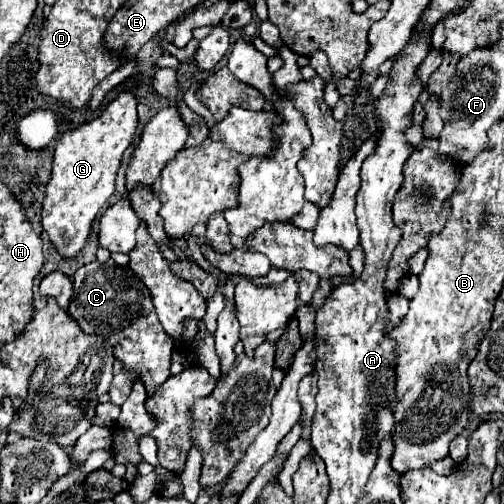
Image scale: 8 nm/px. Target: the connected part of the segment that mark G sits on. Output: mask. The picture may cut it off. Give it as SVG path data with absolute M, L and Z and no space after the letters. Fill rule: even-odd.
M122 91L94 121L80 125L58 141L52 161L52 175L42 203L42 227L64 259L72 259L82 251L96 213L114 193L116 171L120 167L122 153L132 143L136 125L136 97Z

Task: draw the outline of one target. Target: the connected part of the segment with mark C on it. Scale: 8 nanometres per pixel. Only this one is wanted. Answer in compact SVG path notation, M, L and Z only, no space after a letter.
M108 259L106 263L92 261L82 265L72 277L72 287L74 295L66 313L80 325L84 333L108 339L108 343L114 347L116 361L122 363L124 371L114 376L108 391L110 401L114 405L122 405L136 379L144 383L150 397L170 377L170 355L174 343L160 327L144 283L140 283L130 267L120 267Z

